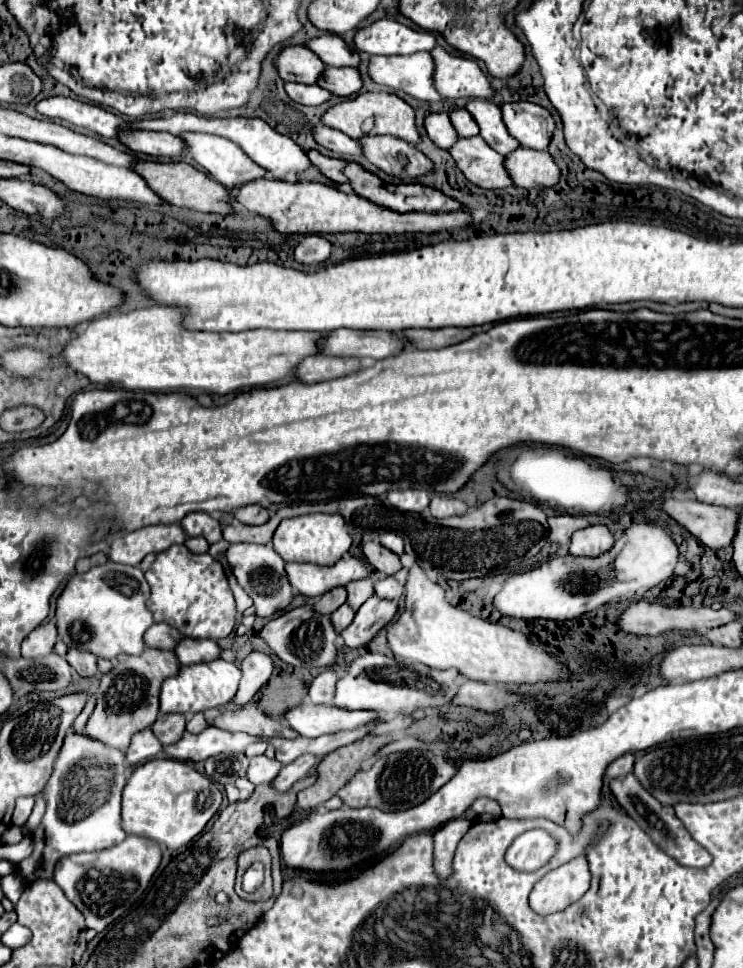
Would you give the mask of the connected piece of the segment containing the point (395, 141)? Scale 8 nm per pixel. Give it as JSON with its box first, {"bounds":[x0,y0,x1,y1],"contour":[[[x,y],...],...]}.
{"bounds":[361,135,431,179],"contour":[[[391,135],[363,137],[361,145],[363,155],[391,177],[417,179],[431,173],[431,161],[427,161],[427,157],[419,153],[419,149],[415,149],[411,143],[399,137]]]}

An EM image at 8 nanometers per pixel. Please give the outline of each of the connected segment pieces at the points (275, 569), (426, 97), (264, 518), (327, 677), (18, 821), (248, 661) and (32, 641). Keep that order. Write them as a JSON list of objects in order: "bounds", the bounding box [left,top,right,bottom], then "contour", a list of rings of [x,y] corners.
[{"bounds":[225,543,293,617],"contour":[[[231,543],[225,557],[233,569],[233,575],[237,577],[237,583],[253,599],[253,605],[257,609],[257,617],[273,617],[275,613],[283,611],[291,603],[293,589],[291,589],[287,575],[285,575],[285,561],[273,549],[271,543],[267,543],[267,545]]]},{"bounds":[369,53,443,101],"contour":[[[429,53],[371,57],[369,75],[375,83],[403,91],[421,101],[443,101],[435,91],[435,63]]]},{"bounds":[235,505,269,525],"contour":[[[247,505],[237,509],[235,517],[245,525],[263,525],[269,521],[269,511],[261,505]]]},{"bounds":[307,669,339,703],"contour":[[[327,669],[321,675],[317,675],[313,679],[313,683],[309,685],[307,701],[309,703],[331,703],[337,679],[339,679],[339,675],[333,669]]]},{"bounds":[13,797,33,825],"contour":[[[21,797],[17,801],[15,813],[13,813],[13,823],[15,825],[25,825],[29,815],[31,815],[31,809],[33,809],[33,797]]]},{"bounds":[233,651,273,705],"contour":[[[253,651],[243,659],[241,671],[243,671],[243,677],[239,683],[239,691],[233,699],[237,705],[249,703],[253,695],[269,681],[271,671],[273,671],[273,657],[269,653]]]},{"bounds":[21,621,57,659],"contour":[[[47,621],[33,629],[21,643],[21,657],[35,659],[45,657],[53,651],[53,645],[57,641],[57,627],[53,621]]]}]

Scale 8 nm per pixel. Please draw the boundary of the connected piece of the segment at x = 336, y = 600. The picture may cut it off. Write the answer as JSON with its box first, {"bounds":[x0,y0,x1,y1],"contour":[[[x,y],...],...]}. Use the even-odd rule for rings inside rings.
{"bounds":[315,587,347,613],"contour":[[[335,587],[331,591],[327,591],[321,601],[315,605],[315,611],[319,613],[333,613],[335,609],[339,609],[343,603],[347,601],[347,591],[345,587]]]}

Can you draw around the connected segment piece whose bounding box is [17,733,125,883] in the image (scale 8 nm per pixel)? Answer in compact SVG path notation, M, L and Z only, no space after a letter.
M67 735L65 743L59 751L59 757L53 767L53 775L47 781L43 793L47 799L47 811L39 823L39 827L33 831L33 853L29 859L17 863L17 873L27 881L33 883L37 879L49 881L53 879L55 863L61 857L83 853L83 851L103 851L107 847L113 847L125 839L125 831L121 829L121 791L125 787L125 753L117 749L109 749L101 745L99 741L87 739L85 735Z

